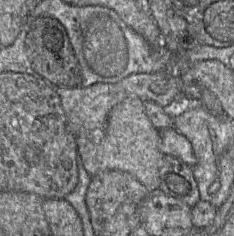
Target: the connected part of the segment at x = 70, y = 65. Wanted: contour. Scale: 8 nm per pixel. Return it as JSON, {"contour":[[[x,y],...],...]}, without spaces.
{"contour":[[[36,18],[26,35],[25,45],[31,71],[45,79],[54,87],[73,88],[81,84],[80,65],[64,26],[55,18]]]}

